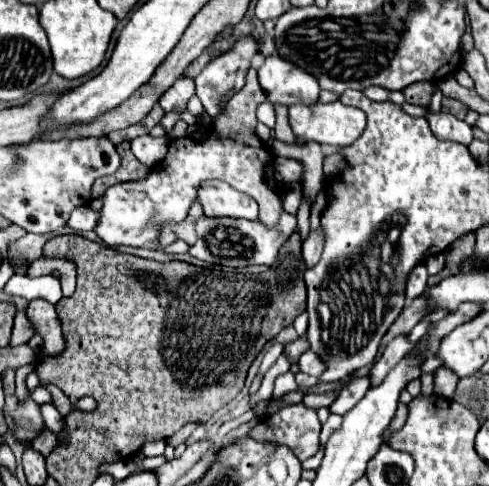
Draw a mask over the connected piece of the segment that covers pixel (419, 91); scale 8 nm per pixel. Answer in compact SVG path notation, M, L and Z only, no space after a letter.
M416 83L416 85L408 85L408 89L402 89L402 93L408 103L428 107L432 99L432 89L434 89L432 83Z

